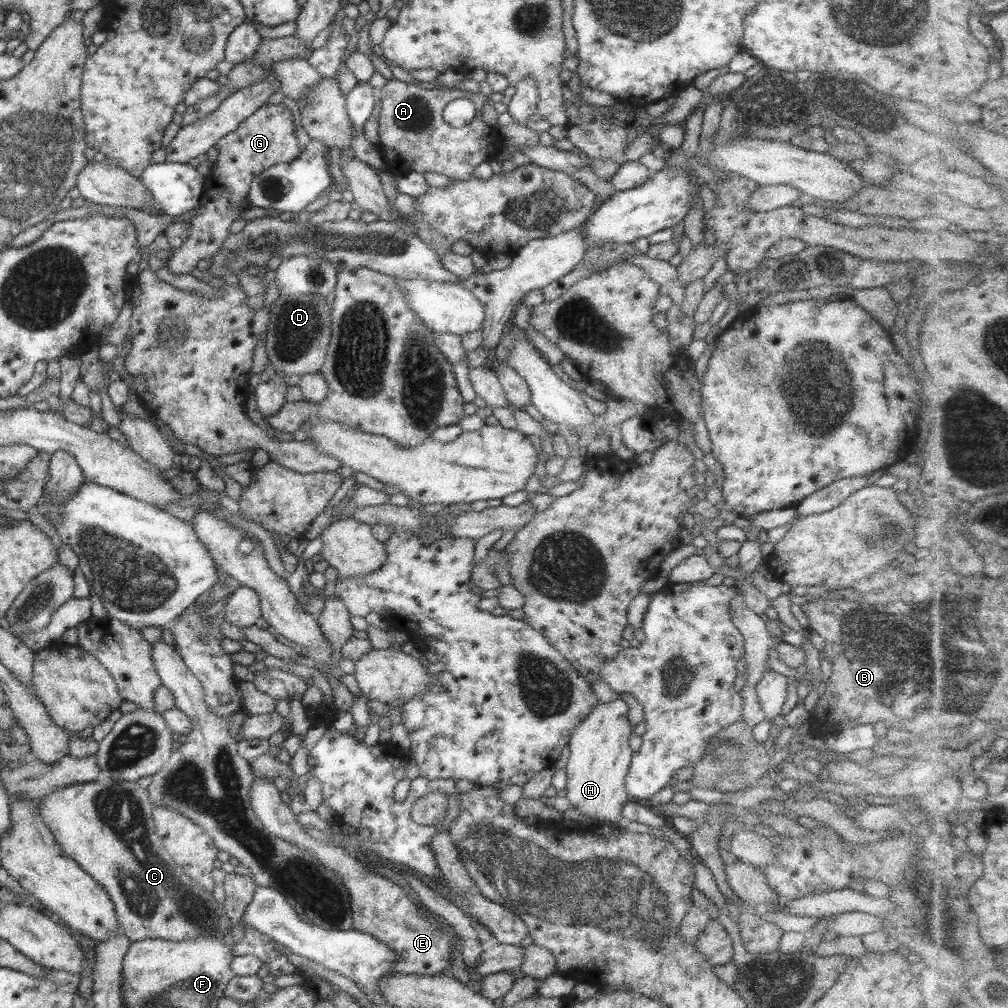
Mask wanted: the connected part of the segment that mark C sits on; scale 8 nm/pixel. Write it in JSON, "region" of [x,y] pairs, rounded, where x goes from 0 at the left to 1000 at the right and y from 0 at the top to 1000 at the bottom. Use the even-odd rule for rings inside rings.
{"region":[[[100,765],[95,773],[86,777],[74,777],[72,779],[66,779],[53,785],[43,791],[39,791],[39,805],[42,808],[42,813],[47,818],[47,821],[54,829],[55,835],[59,836],[61,843],[102,883],[108,889],[108,894],[112,897],[113,907],[117,916],[117,922],[128,933],[128,936],[137,935],[146,931],[159,932],[168,935],[181,935],[182,933],[189,933],[191,931],[198,931],[199,929],[211,929],[223,934],[222,928],[225,922],[229,921],[231,917],[224,911],[221,905],[221,899],[218,900],[209,886],[201,884],[198,880],[195,880],[189,872],[184,867],[181,867],[182,863],[173,856],[172,851],[162,841],[161,835],[157,833],[157,828],[154,827],[154,820],[152,819],[151,804],[152,799],[146,791],[145,782],[140,782],[136,779],[135,775],[121,775],[120,773],[111,773],[105,766]]]}

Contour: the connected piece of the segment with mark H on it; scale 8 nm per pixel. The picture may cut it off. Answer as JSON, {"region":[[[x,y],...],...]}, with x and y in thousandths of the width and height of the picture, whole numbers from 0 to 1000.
{"region":[[[614,690],[601,697],[592,696],[578,716],[570,721],[562,738],[564,750],[562,756],[562,789],[574,807],[584,812],[583,819],[588,821],[601,817],[612,817],[616,811],[616,801],[626,794],[619,779],[619,772],[627,746],[622,734],[626,728],[622,715],[622,696]]]}

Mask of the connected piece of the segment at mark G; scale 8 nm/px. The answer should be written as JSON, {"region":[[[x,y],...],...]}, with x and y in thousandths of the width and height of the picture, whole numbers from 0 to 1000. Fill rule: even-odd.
{"region":[[[280,102],[260,103],[235,127],[217,137],[212,144],[215,155],[209,160],[208,172],[203,177],[204,187],[201,188],[197,208],[193,208],[193,215],[188,219],[186,238],[178,246],[172,247],[172,253],[165,260],[167,269],[176,273],[186,272],[197,258],[210,255],[228,232],[229,220],[249,206],[245,190],[251,176],[273,162],[289,161],[297,153],[295,143],[289,112]]]}

